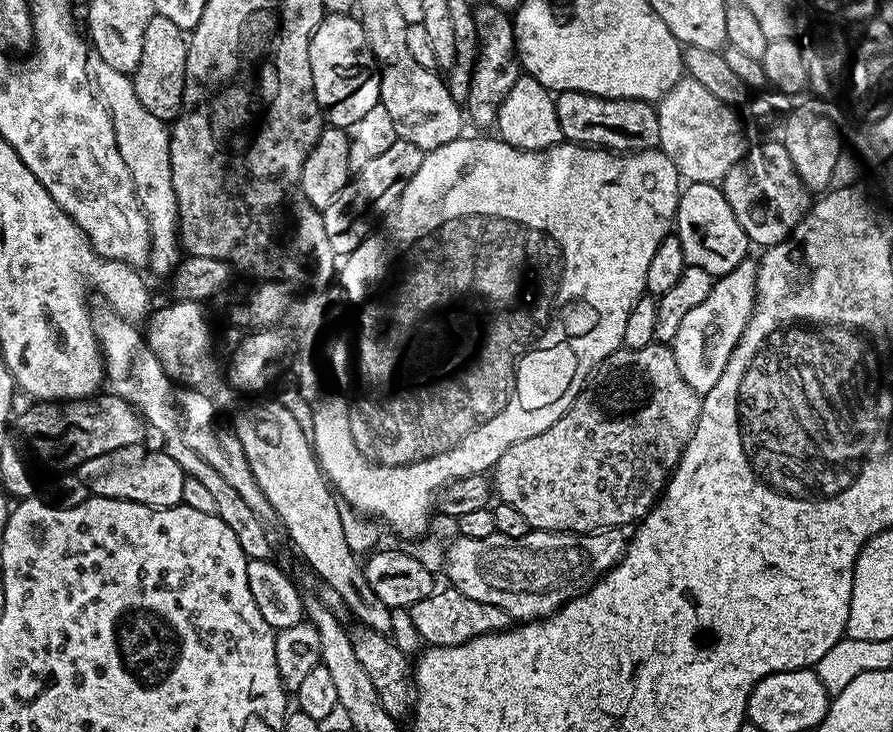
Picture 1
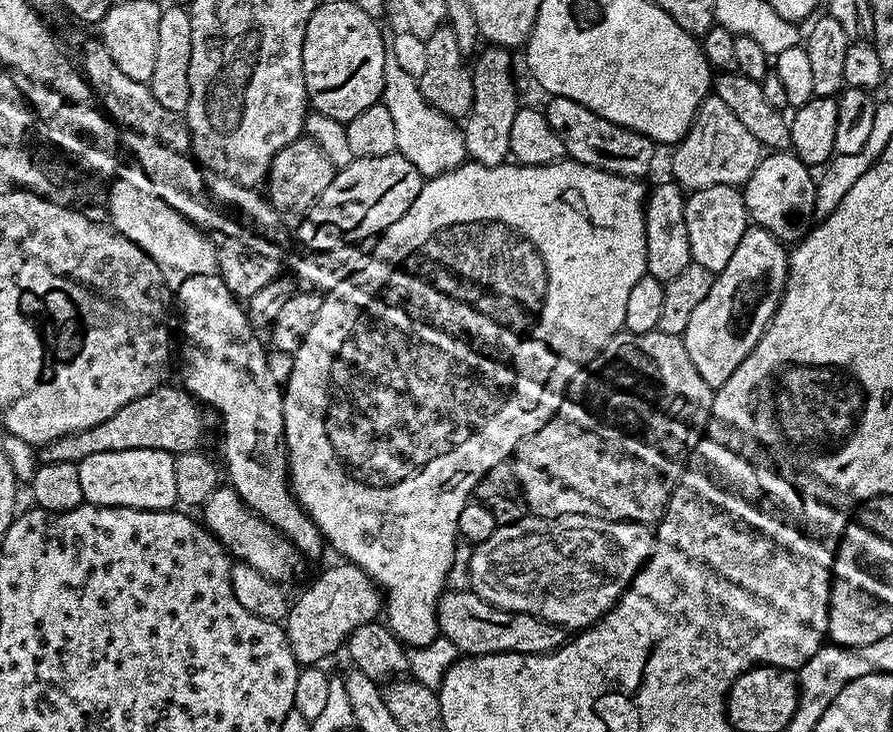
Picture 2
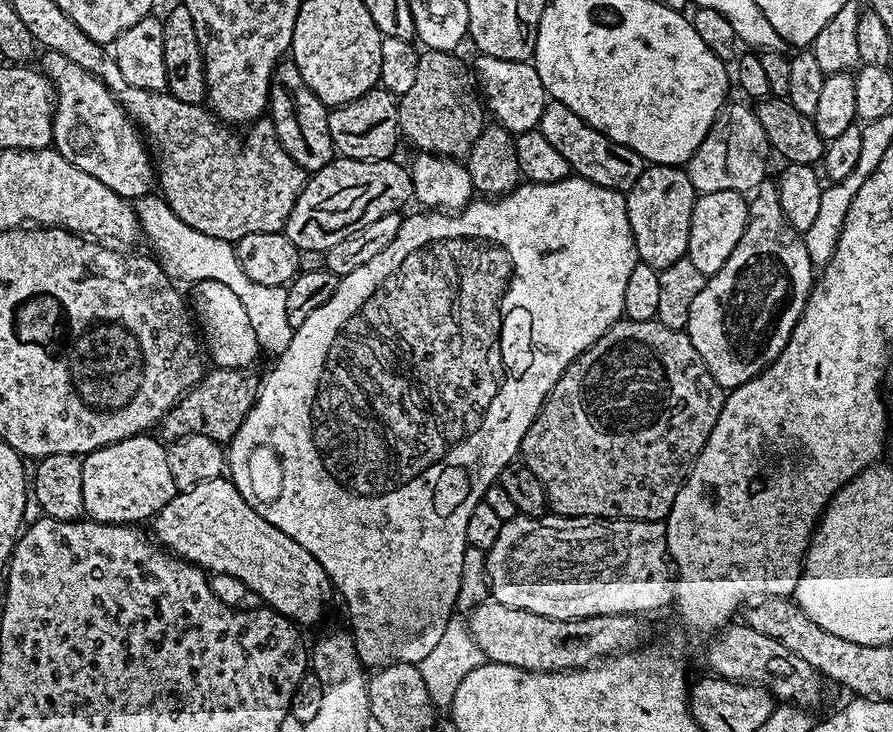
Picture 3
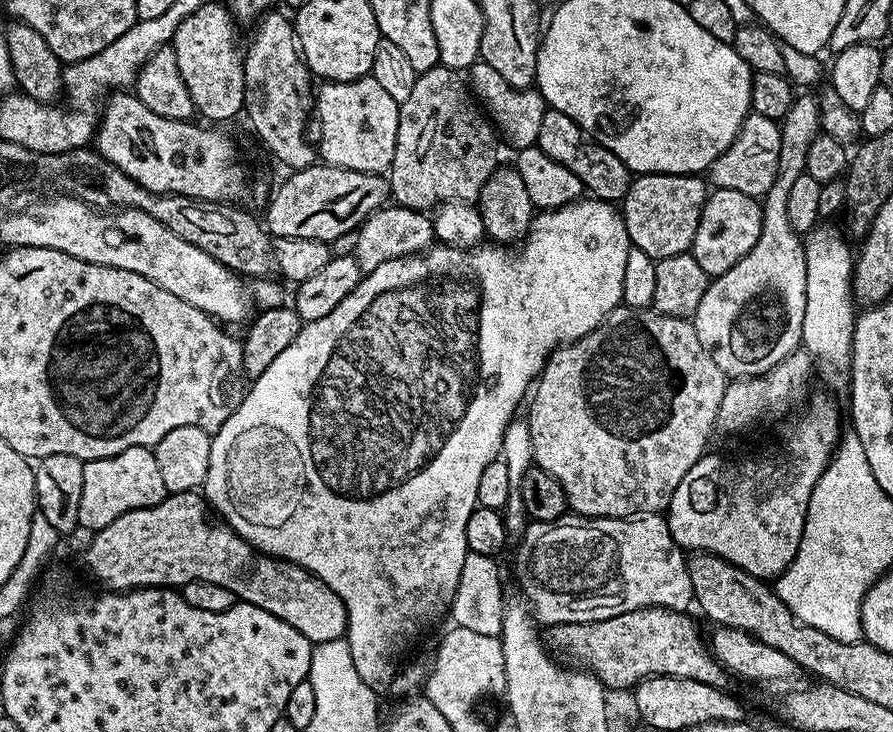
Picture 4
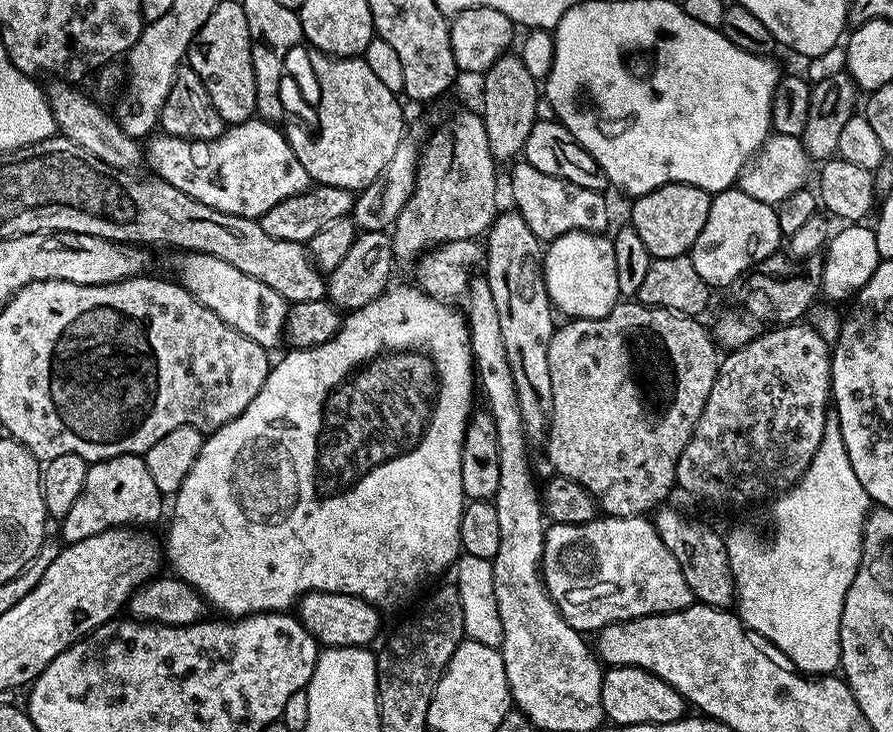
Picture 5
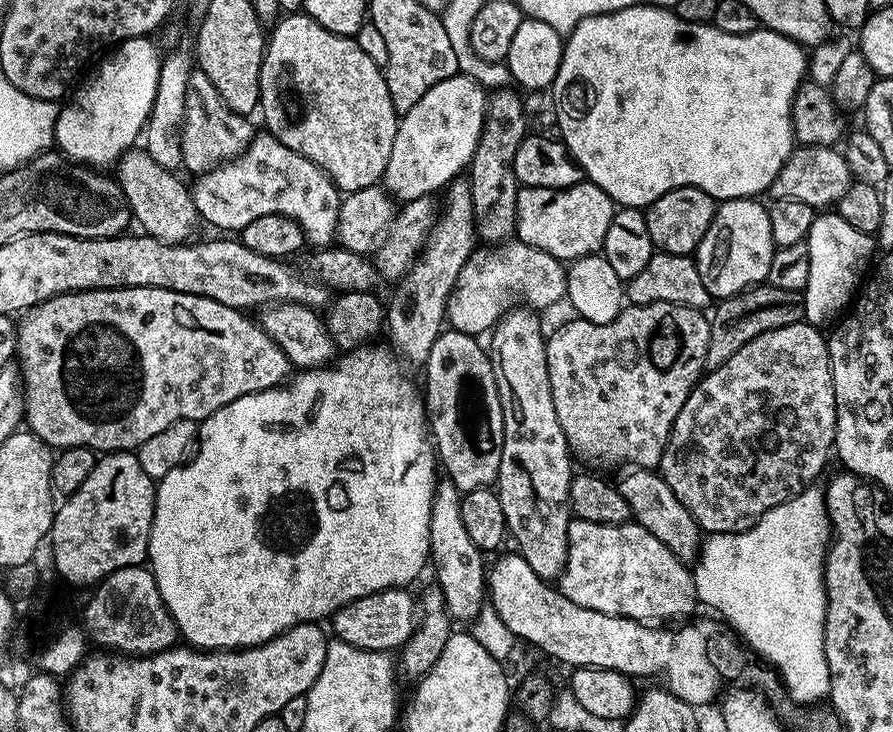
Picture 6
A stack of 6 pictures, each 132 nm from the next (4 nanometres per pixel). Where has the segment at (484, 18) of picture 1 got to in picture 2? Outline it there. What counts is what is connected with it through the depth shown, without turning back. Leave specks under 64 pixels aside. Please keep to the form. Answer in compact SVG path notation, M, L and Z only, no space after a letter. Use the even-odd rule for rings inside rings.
M495 46L485 47L485 52L481 51L479 55L475 57L476 64L471 65L472 69L472 81L474 82L474 102L472 103L472 109L469 110L466 119L463 121L462 127L464 129L464 137L466 138L466 150L469 157L477 164L485 164L486 166L498 166L505 163L510 156L510 129L514 127L514 114L518 107L518 101L516 101L516 84L512 81L512 56L513 53L507 48L497 48Z

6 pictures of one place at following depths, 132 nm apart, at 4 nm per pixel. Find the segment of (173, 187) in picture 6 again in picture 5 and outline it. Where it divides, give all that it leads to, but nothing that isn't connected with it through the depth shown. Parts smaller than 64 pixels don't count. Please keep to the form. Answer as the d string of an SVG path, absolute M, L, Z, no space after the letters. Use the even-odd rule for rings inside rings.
M53 79L49 84L52 85L47 85L46 88L48 105L54 114L59 135L74 142L74 146L82 146L82 150L94 154L94 158L102 158L102 162L115 168L136 170L139 164L145 163L146 152L141 141L126 134L111 111L103 112L86 93L76 89L79 87L75 83Z

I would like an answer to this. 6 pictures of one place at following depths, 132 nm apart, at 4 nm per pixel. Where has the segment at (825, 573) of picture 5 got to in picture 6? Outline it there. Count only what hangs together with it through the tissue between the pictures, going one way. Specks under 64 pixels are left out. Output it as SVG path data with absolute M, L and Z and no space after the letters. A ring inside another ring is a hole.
M819 487L807 488L802 494L774 506L762 518L741 532L713 532L703 537L700 555L694 564L694 579L696 581L696 598L701 605L721 612L728 619L727 627L744 636L744 640L778 673L778 680L784 683L788 696L796 704L812 704L815 700L824 700L830 690L830 670L826 662L824 649L824 623L826 622L826 606L828 605L828 591L824 589L824 557L832 538L832 523L828 520L828 507L824 504L824 494Z

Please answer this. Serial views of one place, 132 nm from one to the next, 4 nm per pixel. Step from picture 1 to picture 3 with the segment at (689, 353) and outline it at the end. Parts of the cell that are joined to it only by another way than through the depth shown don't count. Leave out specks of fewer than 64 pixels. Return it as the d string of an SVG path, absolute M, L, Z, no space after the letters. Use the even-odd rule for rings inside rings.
M765 178L754 189L748 200L748 221L734 254L726 258L726 266L718 274L707 277L698 298L690 306L690 318L686 329L694 350L706 362L712 377L721 388L731 390L750 382L759 372L765 372L782 354L794 326L800 320L804 307L808 305L808 296L812 293L814 266L810 254L806 254L804 237L786 218L780 201L780 186L775 179Z

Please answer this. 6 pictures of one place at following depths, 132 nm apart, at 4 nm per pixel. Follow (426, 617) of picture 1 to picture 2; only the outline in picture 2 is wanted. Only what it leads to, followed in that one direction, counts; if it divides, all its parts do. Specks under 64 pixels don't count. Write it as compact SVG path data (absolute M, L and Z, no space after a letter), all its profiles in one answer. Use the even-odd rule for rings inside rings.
M446 590L436 601L436 621L440 635L454 642L457 653L465 657L485 656L499 652L542 654L561 648L566 642L565 629L525 612L511 612L486 602L477 592Z

